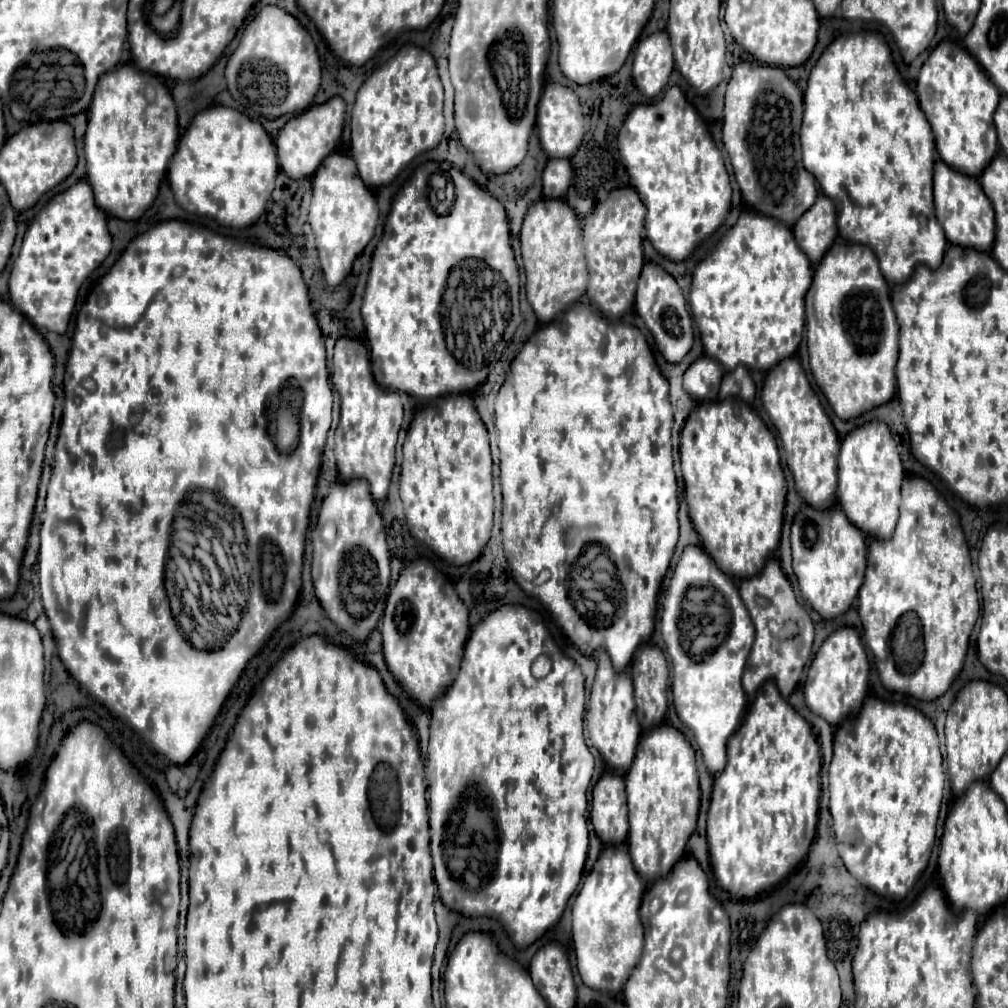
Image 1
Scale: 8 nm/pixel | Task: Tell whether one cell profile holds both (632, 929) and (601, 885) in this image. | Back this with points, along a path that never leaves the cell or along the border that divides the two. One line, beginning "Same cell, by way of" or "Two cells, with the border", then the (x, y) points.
Same cell, by way of (613, 917)

